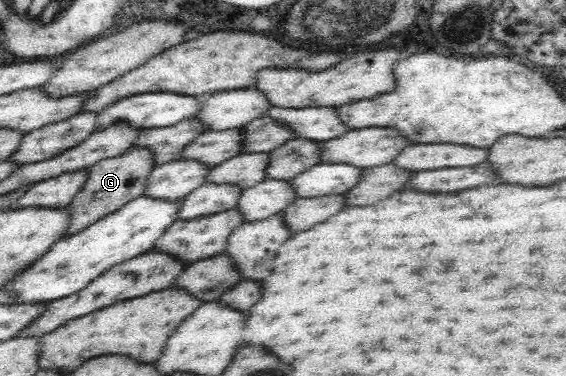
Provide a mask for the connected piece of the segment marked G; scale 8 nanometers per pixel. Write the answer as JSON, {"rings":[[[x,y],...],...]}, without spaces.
{"rings":[[[133,147],[119,157],[104,159],[92,165],[83,189],[68,205],[70,224],[66,229],[66,235],[70,236],[83,231],[107,214],[121,209],[128,201],[143,196],[149,174],[156,167],[153,154],[144,147]]]}

